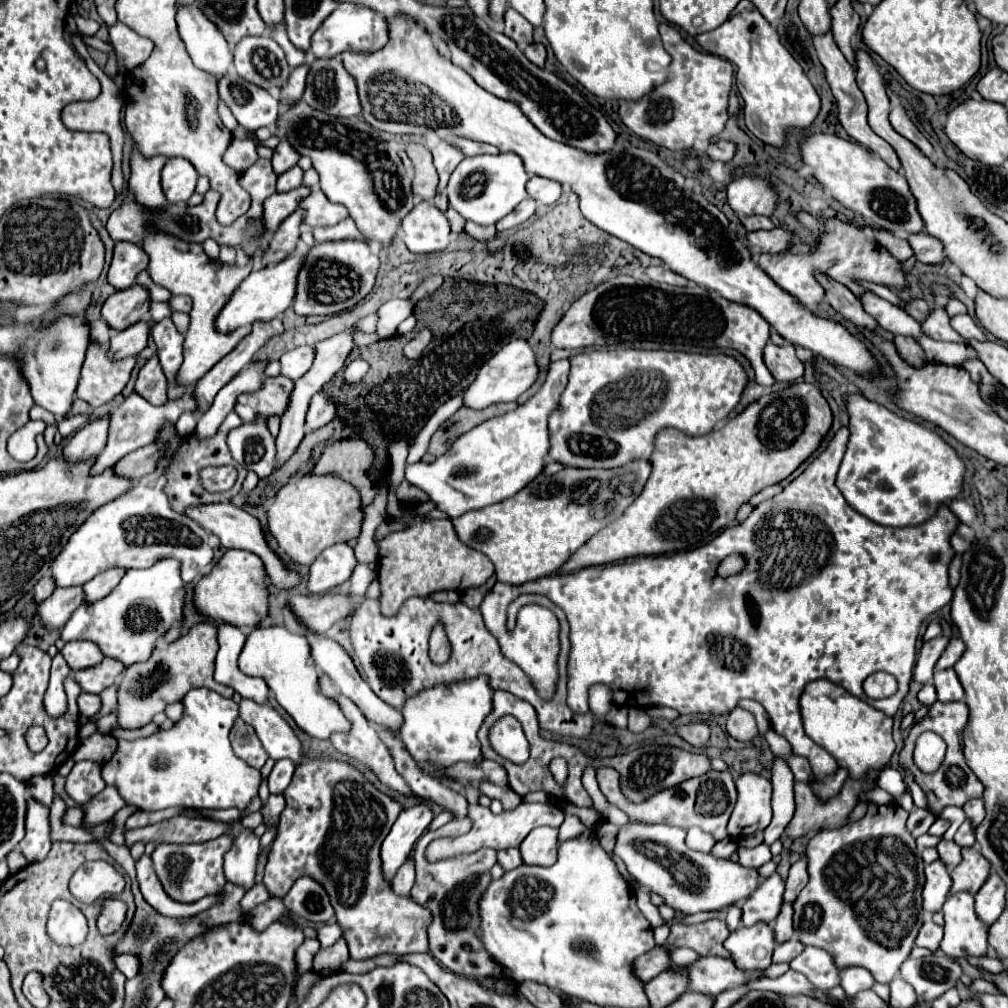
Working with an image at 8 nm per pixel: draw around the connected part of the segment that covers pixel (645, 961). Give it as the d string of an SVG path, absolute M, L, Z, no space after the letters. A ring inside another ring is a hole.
M654 947L650 953L640 955L632 967L636 971L636 977L646 983L670 967L670 955L664 947Z

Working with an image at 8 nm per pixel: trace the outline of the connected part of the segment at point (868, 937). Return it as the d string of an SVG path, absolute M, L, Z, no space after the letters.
M868 803L868 811L860 821L848 823L840 829L818 831L808 847L808 885L800 891L794 907L794 931L804 945L820 947L832 953L832 959L840 969L864 967L872 973L876 983L890 983L898 973L904 959L914 947L914 939L924 923L922 917L922 887L924 887L924 863L916 855L916 839L906 829L908 811L896 803L878 805Z

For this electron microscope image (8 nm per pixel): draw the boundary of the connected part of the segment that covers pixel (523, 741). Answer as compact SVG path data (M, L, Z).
M511 715L494 723L488 741L496 753L515 764L525 763L529 758L529 743L520 723Z

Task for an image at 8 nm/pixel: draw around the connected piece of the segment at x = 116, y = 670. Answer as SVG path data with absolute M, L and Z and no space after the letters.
M106 657L104 661L100 661L100 665L74 671L74 679L82 687L82 691L102 693L106 687L116 683L116 677L122 671L124 671L124 663L122 661Z

